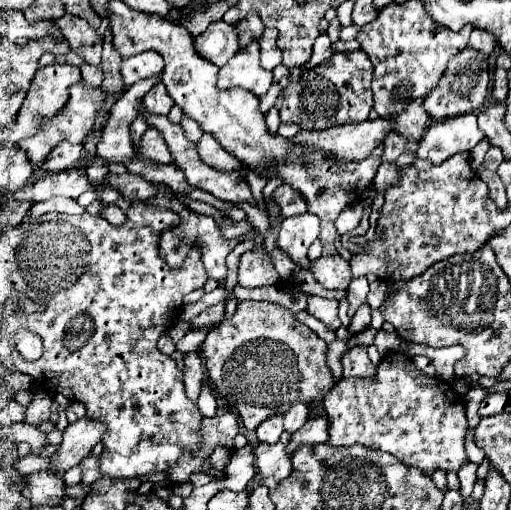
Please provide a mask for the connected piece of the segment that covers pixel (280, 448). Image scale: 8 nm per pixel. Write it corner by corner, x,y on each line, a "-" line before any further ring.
283,432
281,440
275,444
259,444
255,450
257,468
261,472
261,478
277,478
283,480
291,474
291,454
287,454
287,444
291,442
291,432

